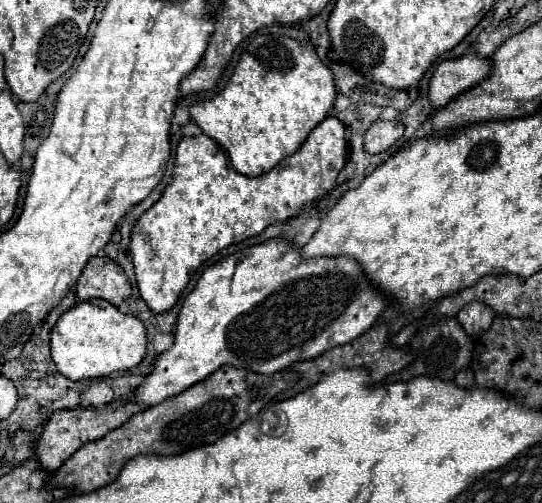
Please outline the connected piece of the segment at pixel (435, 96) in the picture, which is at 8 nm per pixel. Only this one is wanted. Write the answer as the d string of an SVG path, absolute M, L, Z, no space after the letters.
M473 53L439 63L429 81L429 101L433 109L445 107L449 99L479 83L485 75L489 75L489 59L481 59Z

